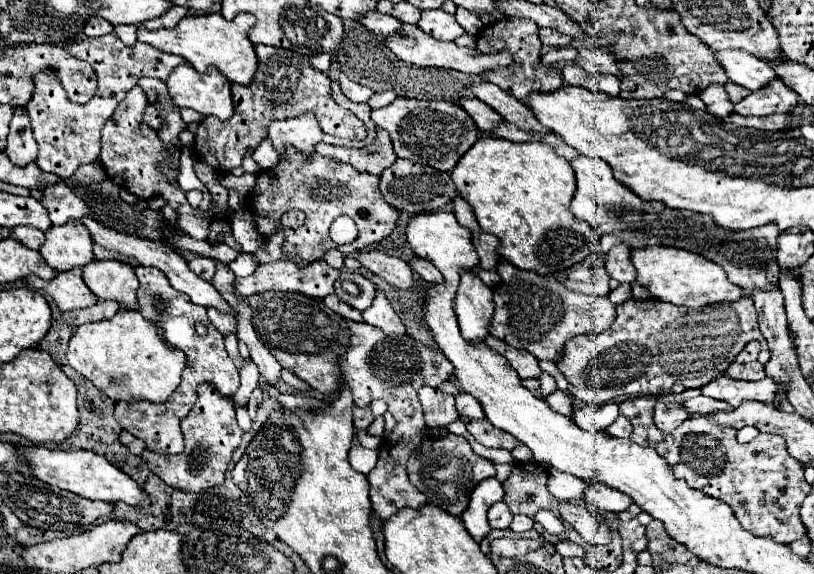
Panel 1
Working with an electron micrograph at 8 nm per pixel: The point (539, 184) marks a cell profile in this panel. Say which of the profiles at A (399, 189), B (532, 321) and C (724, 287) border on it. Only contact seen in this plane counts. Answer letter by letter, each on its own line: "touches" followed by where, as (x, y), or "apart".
A: touches (454, 183)
B: touches (523, 269)
C: apart

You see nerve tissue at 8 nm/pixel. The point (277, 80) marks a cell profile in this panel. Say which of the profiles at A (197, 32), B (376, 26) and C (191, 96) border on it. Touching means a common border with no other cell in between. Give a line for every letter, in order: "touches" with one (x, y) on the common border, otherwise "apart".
A: touches (254, 72)
B: apart
C: touches (233, 108)

